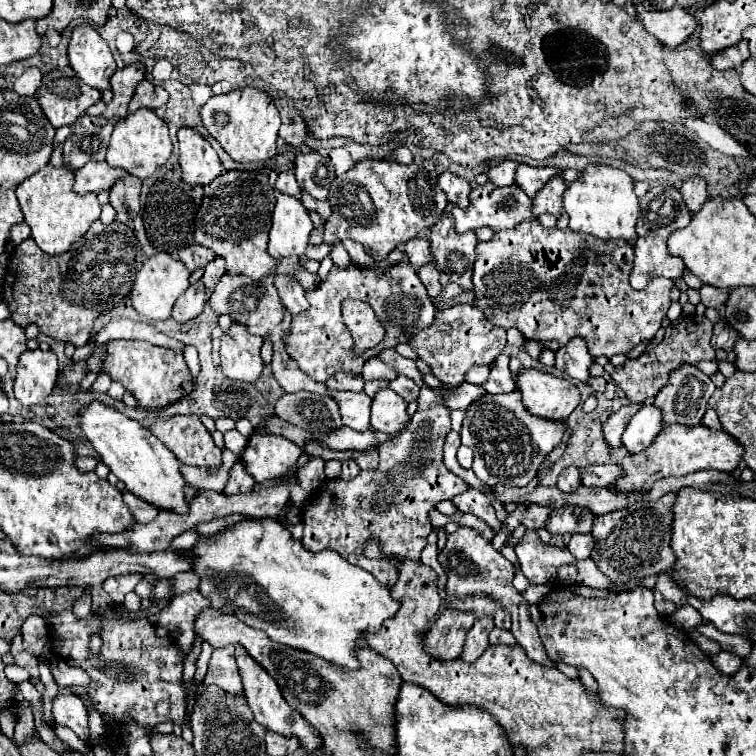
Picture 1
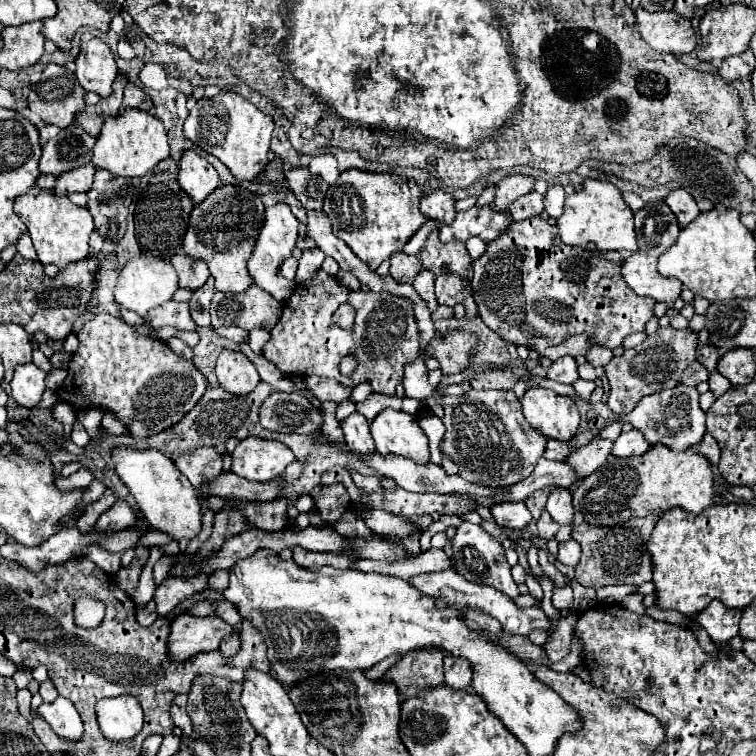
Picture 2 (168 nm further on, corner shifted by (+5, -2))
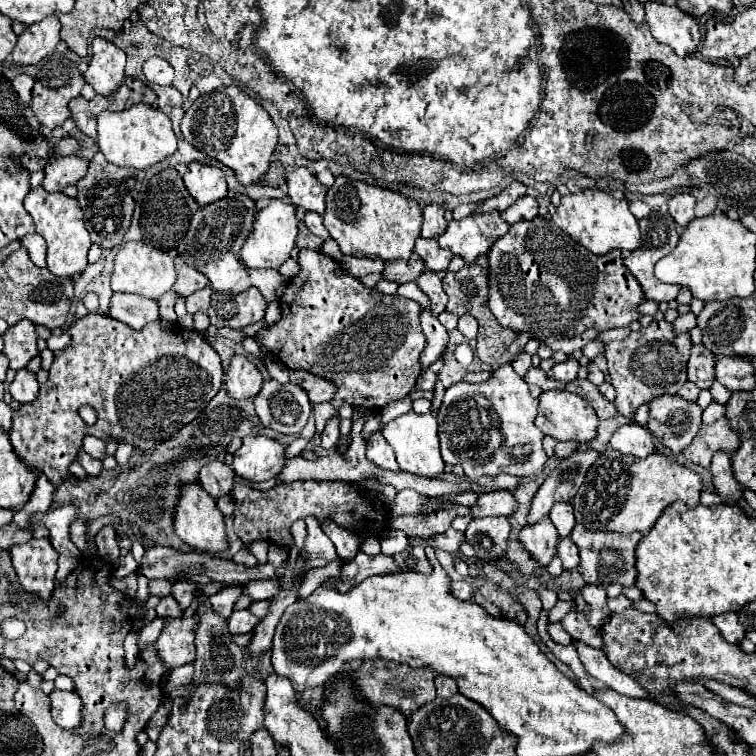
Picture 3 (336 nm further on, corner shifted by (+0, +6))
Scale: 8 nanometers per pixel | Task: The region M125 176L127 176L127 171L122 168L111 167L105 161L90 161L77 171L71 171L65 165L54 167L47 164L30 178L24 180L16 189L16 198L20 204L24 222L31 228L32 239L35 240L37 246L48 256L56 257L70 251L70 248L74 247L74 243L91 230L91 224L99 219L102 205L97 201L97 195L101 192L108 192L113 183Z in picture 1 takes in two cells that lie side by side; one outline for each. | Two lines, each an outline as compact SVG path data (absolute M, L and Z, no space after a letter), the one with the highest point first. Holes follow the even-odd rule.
M90 161L79 170L74 171L73 191L76 194L108 192L111 185L120 177L127 176L122 168L109 166L105 161Z
M47 164L35 172L30 178L24 180L16 189L16 198L20 204L21 212L31 228L32 239L48 256L59 256L70 251L74 243L90 231L90 226L99 219L101 204L97 195L76 194L73 189L74 171L65 165L59 167Z

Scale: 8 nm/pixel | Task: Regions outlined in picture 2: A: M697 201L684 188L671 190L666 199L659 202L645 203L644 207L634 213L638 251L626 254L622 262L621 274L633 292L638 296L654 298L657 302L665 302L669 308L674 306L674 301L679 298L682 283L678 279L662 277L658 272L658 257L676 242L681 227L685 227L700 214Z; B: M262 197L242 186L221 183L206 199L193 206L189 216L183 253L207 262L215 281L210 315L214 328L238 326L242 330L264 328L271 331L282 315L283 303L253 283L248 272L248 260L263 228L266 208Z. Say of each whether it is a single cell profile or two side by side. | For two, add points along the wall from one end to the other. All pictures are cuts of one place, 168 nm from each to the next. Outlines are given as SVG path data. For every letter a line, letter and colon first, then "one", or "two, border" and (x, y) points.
A: two, border (665, 199), (665, 204), (677, 219), (680, 227)
B: two, border (253, 283), (242, 292), (215, 291)

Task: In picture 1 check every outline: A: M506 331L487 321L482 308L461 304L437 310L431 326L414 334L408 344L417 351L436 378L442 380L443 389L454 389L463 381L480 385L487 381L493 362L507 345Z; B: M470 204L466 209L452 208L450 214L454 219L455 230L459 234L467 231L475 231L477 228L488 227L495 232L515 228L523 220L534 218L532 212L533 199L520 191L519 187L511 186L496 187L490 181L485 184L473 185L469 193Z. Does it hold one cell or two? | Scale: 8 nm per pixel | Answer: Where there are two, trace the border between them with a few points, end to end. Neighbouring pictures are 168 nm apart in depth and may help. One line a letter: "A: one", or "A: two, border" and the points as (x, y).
A: two, border (491, 365), (474, 365), (465, 374), (466, 380)
B: one

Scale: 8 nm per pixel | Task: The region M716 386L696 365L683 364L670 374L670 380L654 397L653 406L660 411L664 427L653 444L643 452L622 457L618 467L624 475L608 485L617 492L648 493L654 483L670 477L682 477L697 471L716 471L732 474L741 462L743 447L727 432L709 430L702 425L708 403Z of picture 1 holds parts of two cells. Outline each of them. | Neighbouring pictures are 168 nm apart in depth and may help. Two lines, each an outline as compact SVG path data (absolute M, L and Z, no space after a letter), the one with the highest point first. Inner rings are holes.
M683 364L682 367L671 372L670 380L654 397L653 406L659 409L664 427L670 427L670 425L682 427L700 426L715 389L716 386L711 378L703 374L696 365Z
M670 425L663 427L657 434L653 444L643 452L622 457L618 467L624 475L608 485L617 492L648 493L654 483L670 477L682 477L697 471L716 471L732 474L741 462L743 447L736 443L735 439L727 435L727 432L709 430L705 425L695 427L682 427Z

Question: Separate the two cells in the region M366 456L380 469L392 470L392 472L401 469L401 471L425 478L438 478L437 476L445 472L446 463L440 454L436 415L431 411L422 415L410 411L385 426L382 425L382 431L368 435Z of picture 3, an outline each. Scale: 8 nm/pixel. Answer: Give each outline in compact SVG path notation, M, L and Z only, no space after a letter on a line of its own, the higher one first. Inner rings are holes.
M413 411L403 414L385 426L382 425L382 434L388 445L391 445L401 471L432 479L445 472L446 463L440 454L438 422L431 411L422 415Z
M376 431L375 434L368 435L366 456L380 469L392 470L392 472L400 470L394 451L383 437L382 431Z

